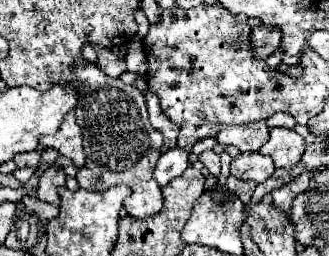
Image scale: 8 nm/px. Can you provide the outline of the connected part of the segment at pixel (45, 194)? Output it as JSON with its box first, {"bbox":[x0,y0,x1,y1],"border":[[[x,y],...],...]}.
{"bbox":[37,169,61,207],"border":[[[47,169],[43,175],[41,175],[41,181],[39,181],[39,189],[37,189],[37,197],[45,203],[51,203],[55,207],[59,207],[61,199],[59,199],[59,193],[57,193],[57,185],[53,183],[53,177],[55,177],[55,169]]]}

